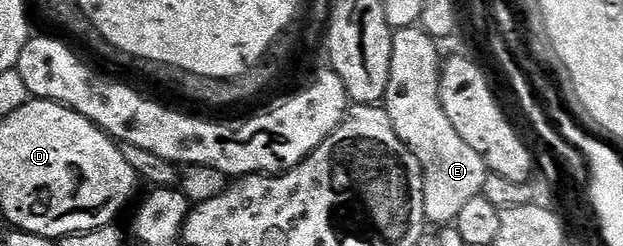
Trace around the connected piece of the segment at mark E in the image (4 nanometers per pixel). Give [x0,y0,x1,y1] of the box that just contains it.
[385,26,487,225]

